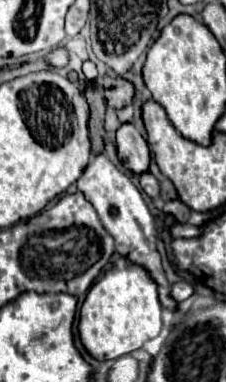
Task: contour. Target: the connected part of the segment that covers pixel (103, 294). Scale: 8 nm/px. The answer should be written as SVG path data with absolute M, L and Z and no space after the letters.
M128 264L124 268L108 270L88 290L88 296L80 308L78 332L86 350L96 360L114 360L144 346L144 342L156 338L162 330L162 304L158 300L158 284L150 272L140 264Z

